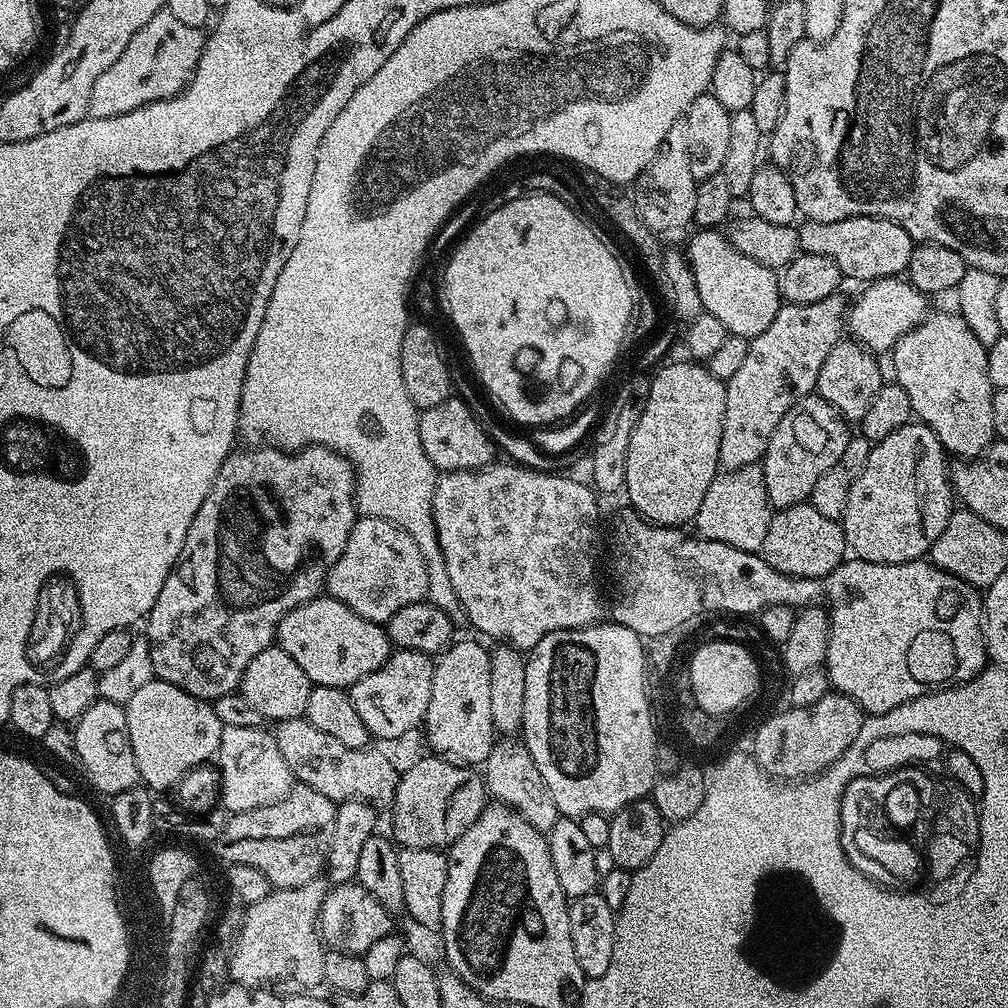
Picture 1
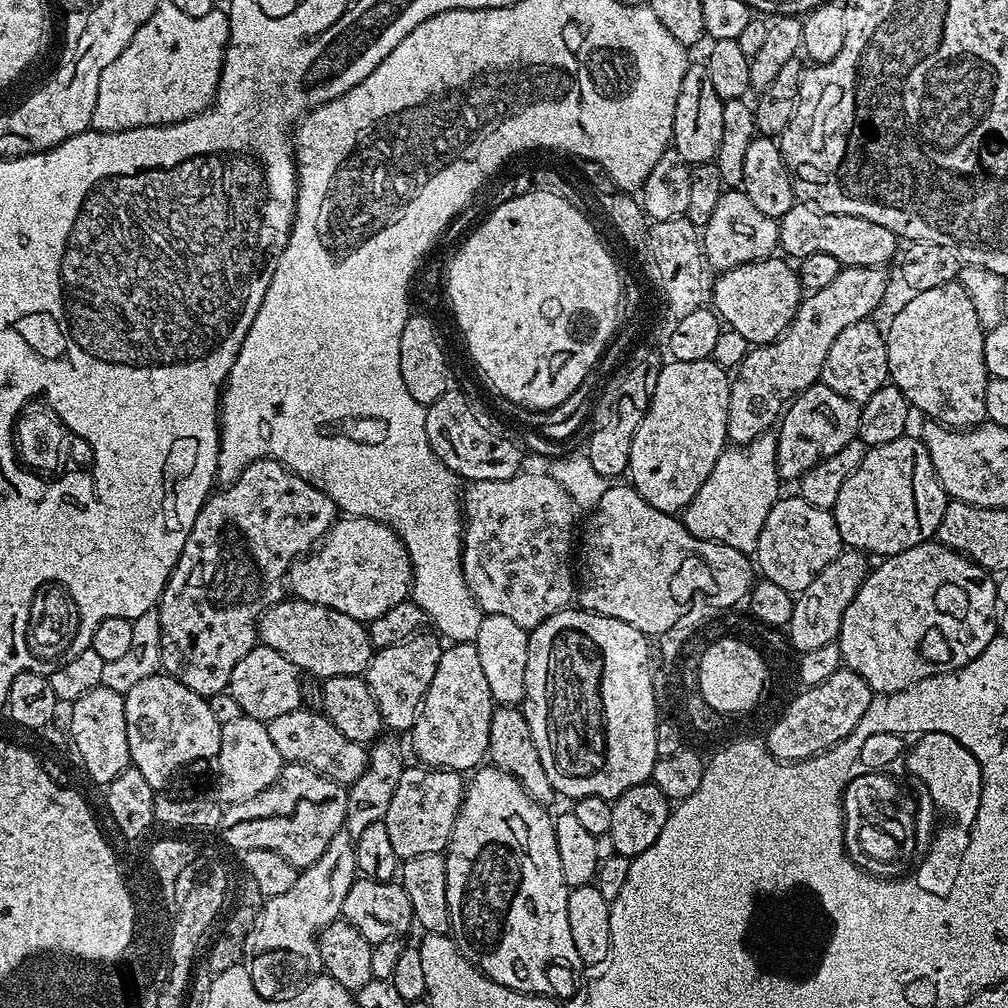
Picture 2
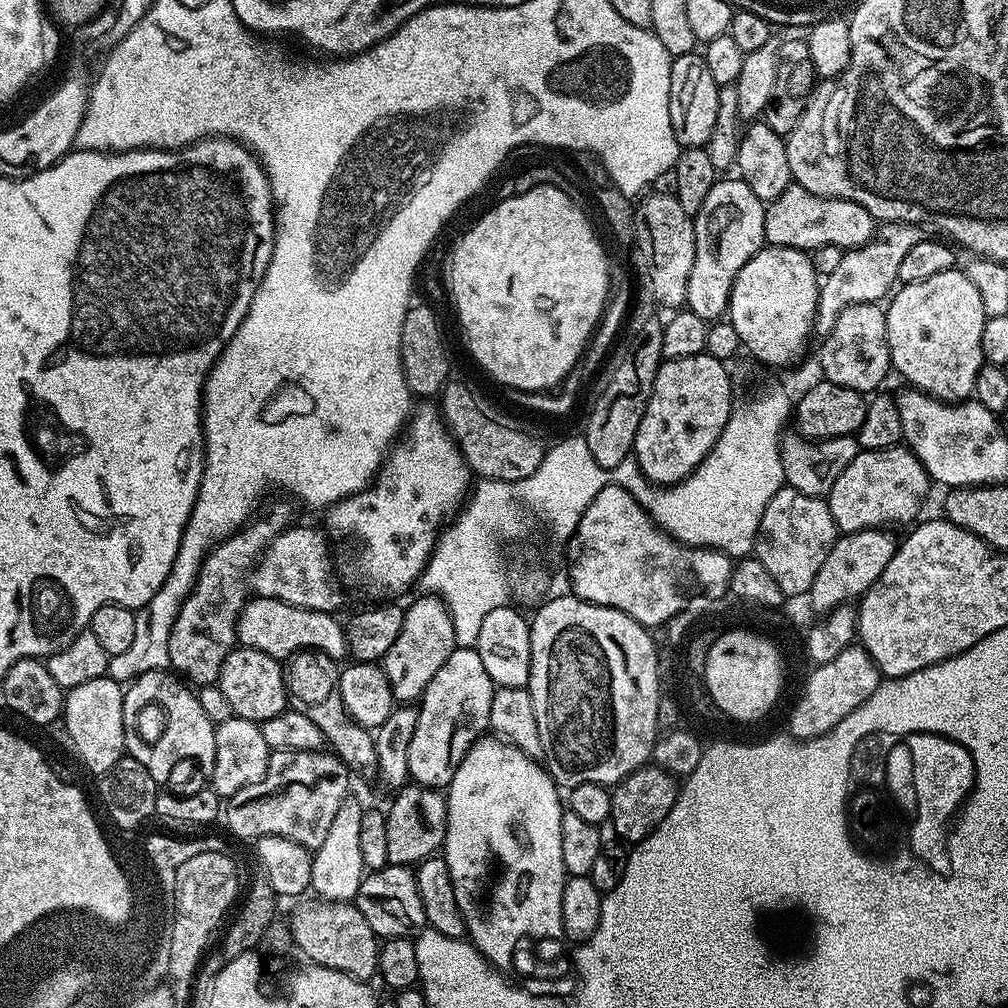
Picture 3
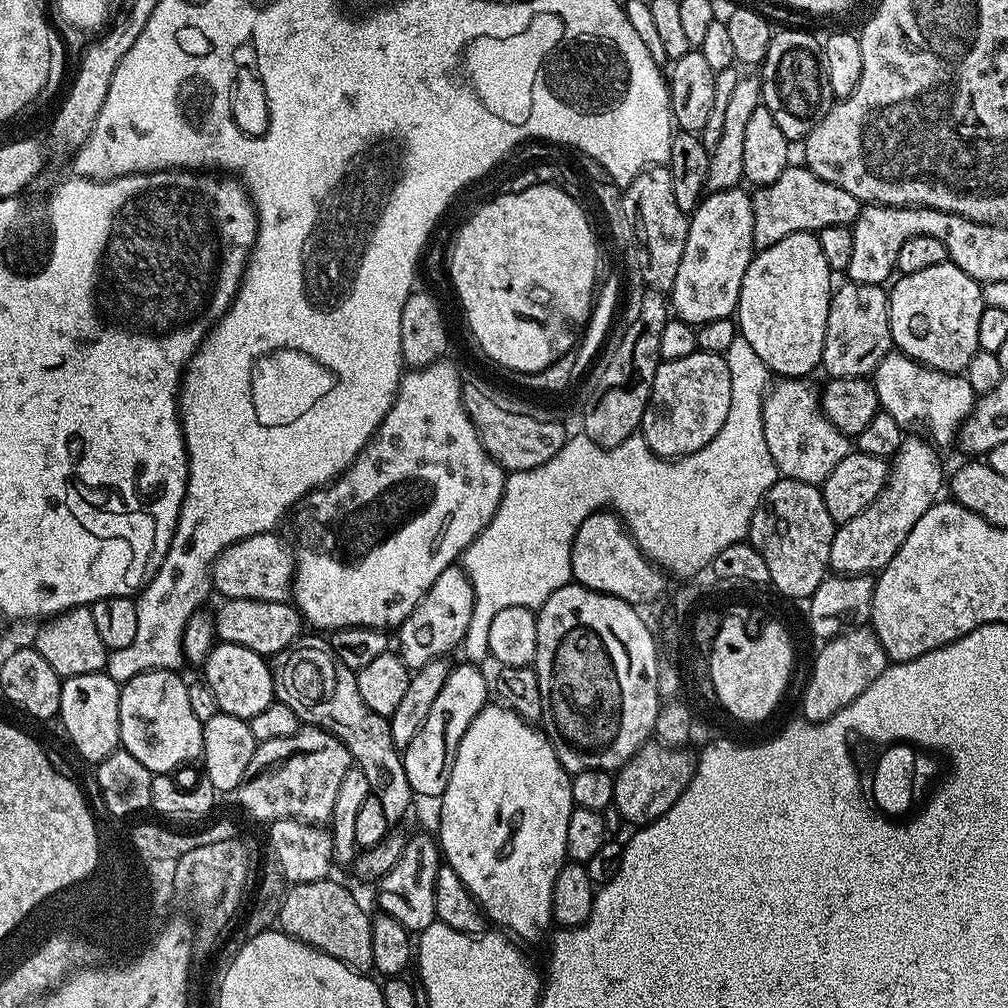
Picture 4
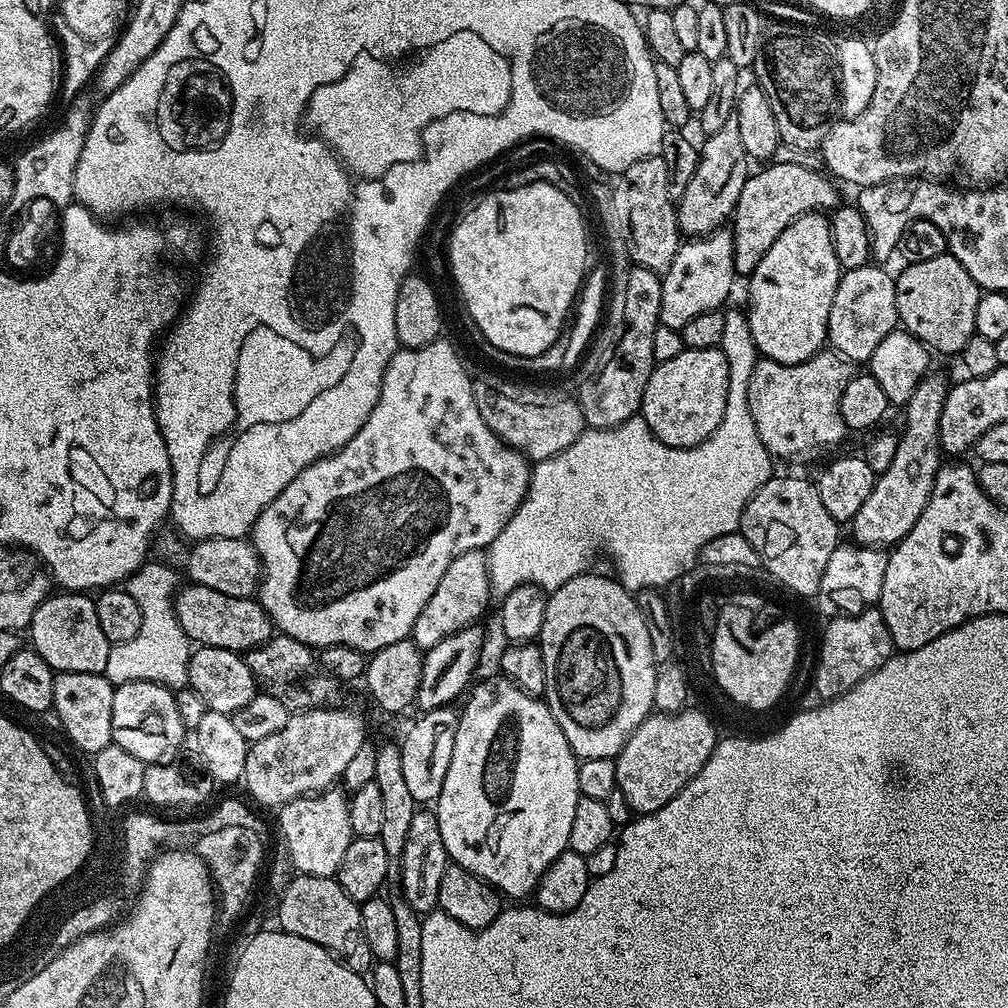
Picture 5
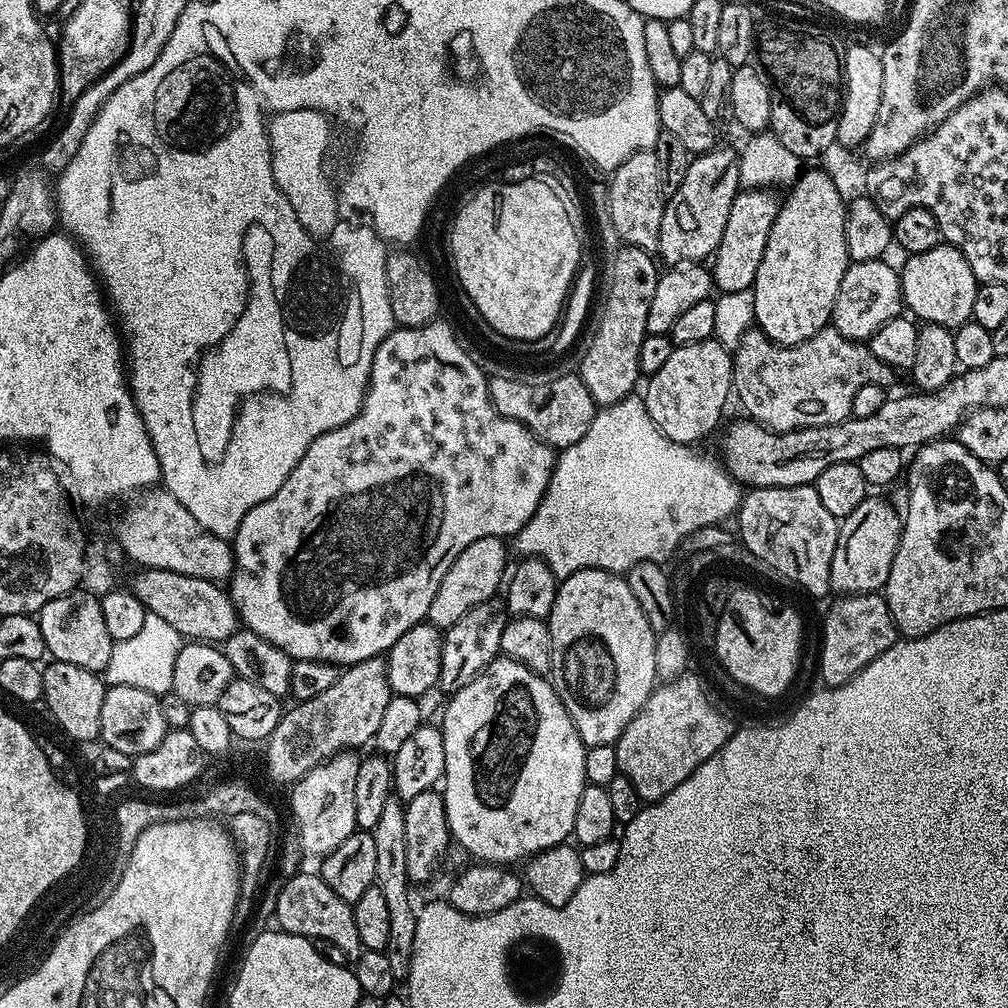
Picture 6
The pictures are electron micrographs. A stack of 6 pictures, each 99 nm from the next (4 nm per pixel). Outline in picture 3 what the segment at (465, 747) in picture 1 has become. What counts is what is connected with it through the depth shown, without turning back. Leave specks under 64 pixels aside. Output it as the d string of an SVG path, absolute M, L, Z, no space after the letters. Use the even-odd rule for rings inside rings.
M458 646L442 662L442 670L430 678L418 701L418 726L414 726L414 738L410 738L408 771L415 783L423 788L447 789L462 758L489 731L490 702L495 693L490 674L486 674L486 666L482 666L475 647Z

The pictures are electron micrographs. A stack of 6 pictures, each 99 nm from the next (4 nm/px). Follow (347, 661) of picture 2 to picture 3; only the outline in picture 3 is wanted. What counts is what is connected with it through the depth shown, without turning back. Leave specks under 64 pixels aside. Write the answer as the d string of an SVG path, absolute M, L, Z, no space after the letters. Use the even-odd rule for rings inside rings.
M256 596L245 604L236 623L236 638L243 647L250 650L262 650L281 662L293 656L295 652L321 652L337 662L348 656L348 643L344 633L344 624L336 621L330 612L309 610L302 606L290 606L281 600Z

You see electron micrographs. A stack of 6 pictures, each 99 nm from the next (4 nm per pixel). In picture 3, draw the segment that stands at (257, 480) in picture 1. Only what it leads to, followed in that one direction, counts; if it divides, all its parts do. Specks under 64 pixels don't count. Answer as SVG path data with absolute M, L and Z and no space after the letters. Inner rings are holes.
M276 504L265 516L257 515L233 536L220 541L202 562L192 592L182 602L178 618L174 618L174 630L170 630L170 665L189 685L219 681L226 654L238 644L236 623L250 599L252 570L272 539L292 523L291 510L284 504Z

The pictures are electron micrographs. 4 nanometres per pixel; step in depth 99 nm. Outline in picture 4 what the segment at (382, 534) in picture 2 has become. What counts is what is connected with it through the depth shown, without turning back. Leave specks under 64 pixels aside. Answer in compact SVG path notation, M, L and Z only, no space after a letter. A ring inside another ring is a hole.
M275 531L263 532L262 534L254 534L250 538L245 540L239 540L230 545L226 550L222 550L222 554L218 554L218 558L212 564L212 570L210 573L210 579L212 581L212 587L218 593L221 592L221 597L227 598L229 600L283 600L287 601L289 599L292 590L292 573L294 571L294 552L291 547L288 548L283 544L282 541L276 537L277 533Z

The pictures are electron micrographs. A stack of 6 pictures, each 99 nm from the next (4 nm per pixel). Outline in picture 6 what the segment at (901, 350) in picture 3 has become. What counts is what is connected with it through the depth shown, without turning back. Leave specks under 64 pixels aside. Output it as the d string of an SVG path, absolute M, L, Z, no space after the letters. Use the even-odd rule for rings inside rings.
M942 242L934 250L908 256L905 261L904 268L899 269L904 308L917 321L955 330L972 319L978 281L974 270L970 270L970 262L954 245Z

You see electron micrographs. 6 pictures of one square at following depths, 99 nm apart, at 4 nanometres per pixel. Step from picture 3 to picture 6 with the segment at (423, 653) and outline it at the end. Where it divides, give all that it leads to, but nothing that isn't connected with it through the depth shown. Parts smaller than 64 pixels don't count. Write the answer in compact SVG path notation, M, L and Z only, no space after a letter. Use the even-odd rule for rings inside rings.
M498 536L478 538L478 542L470 542L470 546L466 546L466 550L458 554L458 558L454 558L450 570L446 570L442 578L442 586L438 586L438 594L434 594L434 602L430 602L427 623L447 630L454 626L454 622L458 622L458 618L462 618L462 614L466 614L466 610L474 610L474 606L493 599L499 593L496 592L499 588L501 591L509 567L508 548L504 544L507 543Z

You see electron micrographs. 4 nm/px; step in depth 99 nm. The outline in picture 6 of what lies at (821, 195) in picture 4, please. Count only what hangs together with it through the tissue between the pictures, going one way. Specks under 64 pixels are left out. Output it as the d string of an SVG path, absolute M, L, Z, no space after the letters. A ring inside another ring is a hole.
M745 188L737 192L726 218L726 230L722 230L722 242L718 242L710 260L712 283L717 293L746 290L756 281L762 254L766 254L768 235L782 203L781 197L774 193L768 188Z

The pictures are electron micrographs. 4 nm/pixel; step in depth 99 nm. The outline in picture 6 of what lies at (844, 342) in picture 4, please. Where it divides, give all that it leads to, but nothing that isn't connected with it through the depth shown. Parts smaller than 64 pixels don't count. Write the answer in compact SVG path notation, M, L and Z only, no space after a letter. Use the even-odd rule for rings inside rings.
M881 258L870 262L849 263L846 274L842 274L842 286L832 307L831 327L851 340L868 342L886 322L899 317L904 308L904 295L900 285L900 273Z

